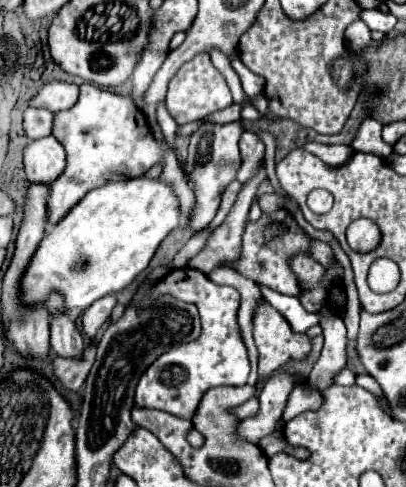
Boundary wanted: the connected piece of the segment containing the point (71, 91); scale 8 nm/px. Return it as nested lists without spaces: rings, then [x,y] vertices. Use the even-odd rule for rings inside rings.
[[[47,83],[31,101],[31,107],[45,107],[53,113],[71,109],[79,99],[79,87],[73,83]]]

